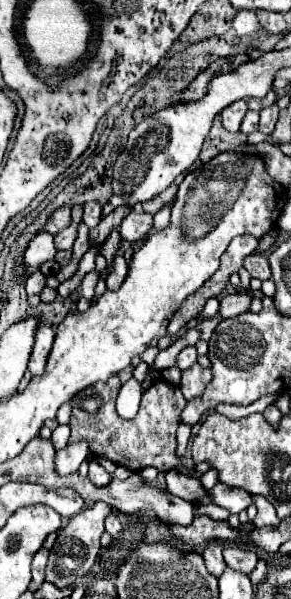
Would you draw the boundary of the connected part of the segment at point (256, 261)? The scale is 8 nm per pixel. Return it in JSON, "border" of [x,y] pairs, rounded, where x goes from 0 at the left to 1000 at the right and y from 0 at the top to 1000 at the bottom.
{"border":[[[866,422],[838,432],[838,446],[845,452],[880,462],[880,466],[928,466],[928,446],[921,446],[921,429],[893,426],[893,422]]]}

